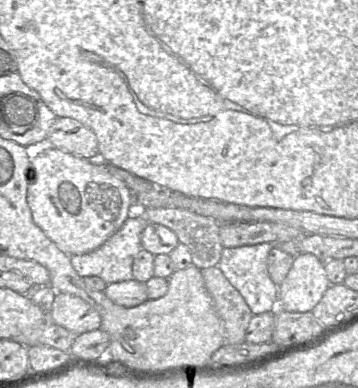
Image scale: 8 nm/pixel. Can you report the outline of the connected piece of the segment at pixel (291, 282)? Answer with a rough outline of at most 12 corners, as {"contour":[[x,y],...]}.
{"contour":[[300,253],[278,308],[312,312],[330,285],[325,263]]}

